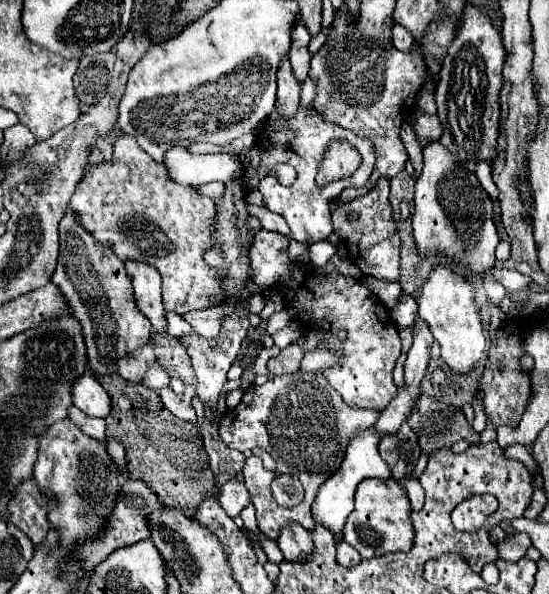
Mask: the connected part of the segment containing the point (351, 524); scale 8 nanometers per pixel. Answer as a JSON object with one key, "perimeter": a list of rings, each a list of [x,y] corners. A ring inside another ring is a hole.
{"perimeter":[[[370,478],[358,484],[356,488],[356,506],[348,516],[344,526],[344,540],[354,546],[362,558],[382,556],[388,552],[408,552],[412,548],[412,510],[406,496],[406,490],[394,478]]]}

